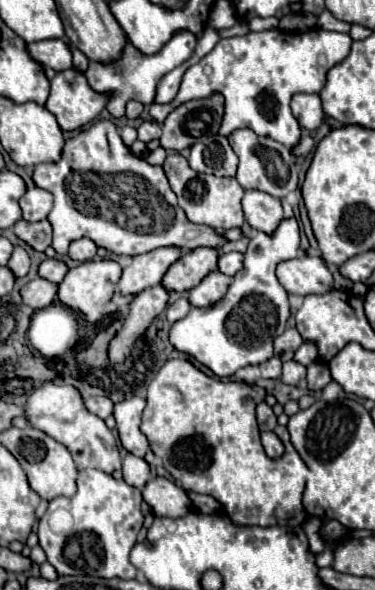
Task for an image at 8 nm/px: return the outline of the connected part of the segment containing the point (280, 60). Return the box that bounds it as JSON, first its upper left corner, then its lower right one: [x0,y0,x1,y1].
[149,27,353,151]

